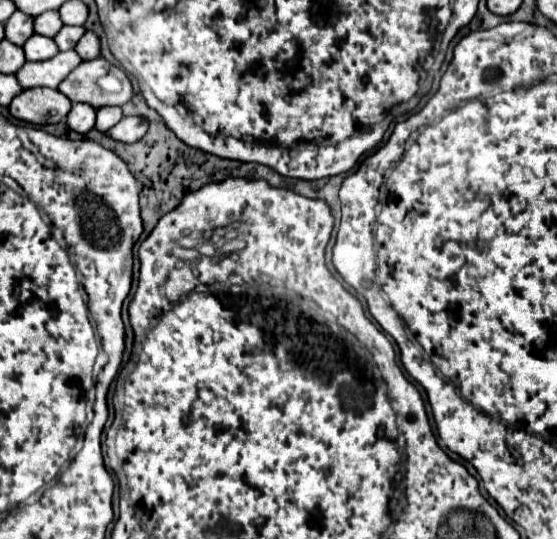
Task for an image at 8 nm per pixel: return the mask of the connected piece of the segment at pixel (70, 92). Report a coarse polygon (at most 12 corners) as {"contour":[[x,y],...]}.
{"contour":[[103,57],[83,61],[59,91],[95,109],[125,105],[133,85]]}

